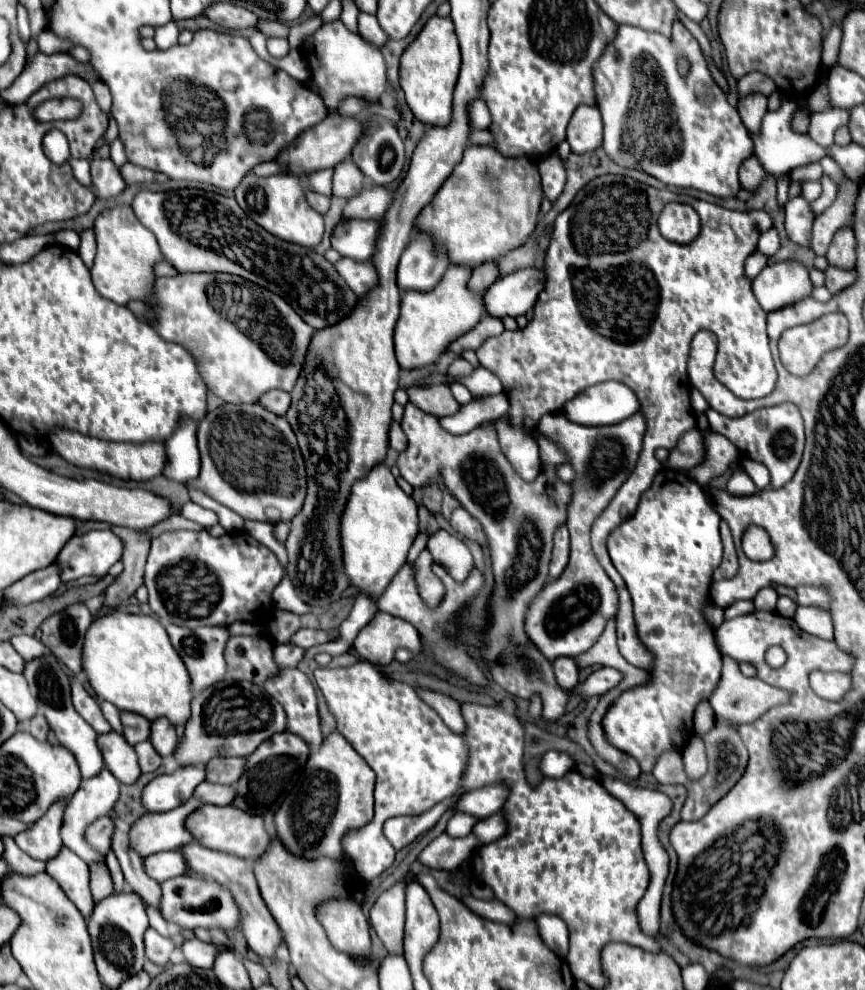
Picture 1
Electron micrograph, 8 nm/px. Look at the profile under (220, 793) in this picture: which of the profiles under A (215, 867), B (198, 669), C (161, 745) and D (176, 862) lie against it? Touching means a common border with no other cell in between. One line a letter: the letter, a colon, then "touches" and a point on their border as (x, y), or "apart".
A: apart
B: apart
C: apart
D: apart

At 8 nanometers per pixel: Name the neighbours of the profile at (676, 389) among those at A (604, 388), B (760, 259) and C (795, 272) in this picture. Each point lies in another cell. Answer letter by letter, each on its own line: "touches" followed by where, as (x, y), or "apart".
A: touches (605, 381)
B: touches (744, 266)
C: touches (756, 297)

